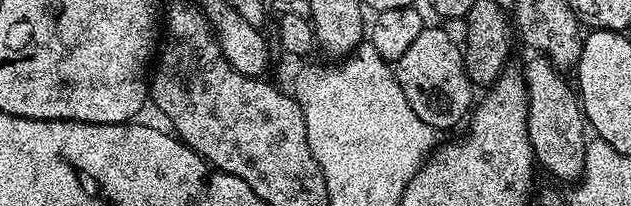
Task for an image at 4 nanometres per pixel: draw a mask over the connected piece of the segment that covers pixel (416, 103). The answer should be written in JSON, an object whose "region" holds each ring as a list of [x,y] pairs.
{"region":[[[429,25],[414,39],[410,49],[395,62],[394,71],[403,95],[406,96],[414,112],[418,114],[419,120],[424,120],[436,132],[448,130],[451,126],[458,125],[460,121],[463,123],[469,117],[474,106],[474,97],[472,98],[474,87],[464,67],[464,52],[461,46],[454,44],[454,40],[450,40],[450,36],[446,36],[446,32],[439,25]]]}

